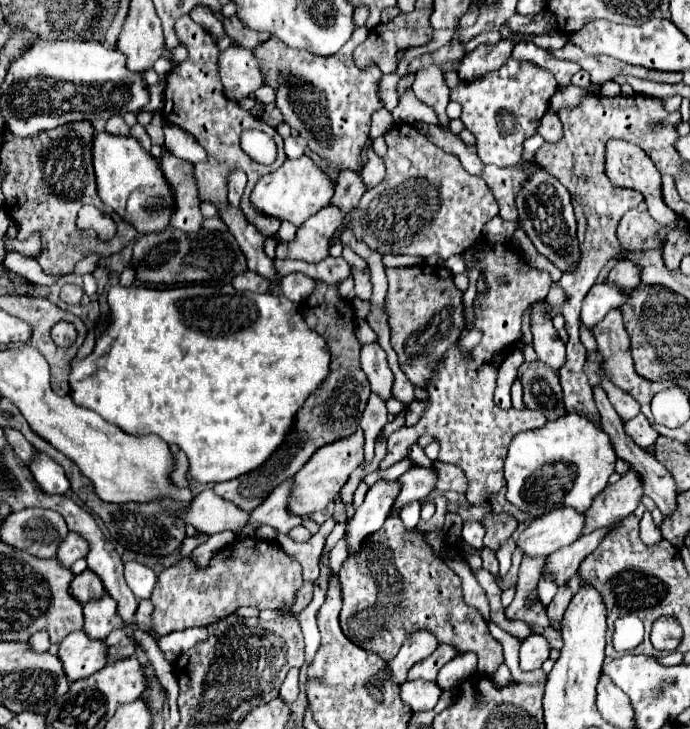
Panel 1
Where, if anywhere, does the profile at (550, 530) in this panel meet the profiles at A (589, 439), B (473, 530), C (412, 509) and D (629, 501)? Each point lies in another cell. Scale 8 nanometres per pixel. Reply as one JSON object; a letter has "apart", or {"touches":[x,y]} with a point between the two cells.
{"A":{"touches":[560,507]},"B":"apart","C":"apart","D":{"touches":[583,524]}}

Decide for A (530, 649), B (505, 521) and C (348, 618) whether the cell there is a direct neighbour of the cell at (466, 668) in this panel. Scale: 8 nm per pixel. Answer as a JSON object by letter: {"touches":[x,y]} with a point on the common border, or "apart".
{"A":"apart","B":"apart","C":{"touches":[473,653]}}

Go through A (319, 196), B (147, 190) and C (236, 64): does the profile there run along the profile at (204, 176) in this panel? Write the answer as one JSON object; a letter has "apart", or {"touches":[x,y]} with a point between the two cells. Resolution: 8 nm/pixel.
{"A":{"touches":[253,188]},"B":"apart","C":{"touches":[221,82]}}

